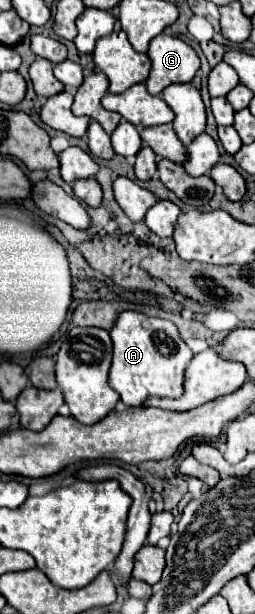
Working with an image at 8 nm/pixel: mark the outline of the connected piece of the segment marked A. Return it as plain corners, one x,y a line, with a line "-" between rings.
121,312
111,328
113,364
109,370
109,386
119,392
123,404
141,406
147,398
179,398
183,396
183,374
193,358
189,346
181,340
173,322
151,318
141,312

